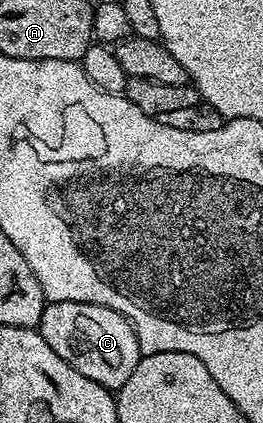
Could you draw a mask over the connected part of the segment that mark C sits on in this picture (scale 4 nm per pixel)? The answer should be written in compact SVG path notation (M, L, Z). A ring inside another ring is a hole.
M63 300L47 303L37 331L41 332L44 342L48 342L64 362L80 370L84 378L92 378L92 382L100 382L100 386L111 390L122 388L124 382L128 382L128 374L136 370L140 359L134 325L116 310L104 306Z

